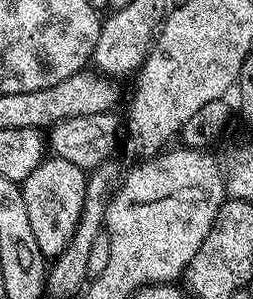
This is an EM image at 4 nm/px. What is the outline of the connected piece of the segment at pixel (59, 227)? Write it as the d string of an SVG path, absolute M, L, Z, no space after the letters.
M46 157L39 169L34 169L31 177L21 183L23 201L27 201L27 214L31 220L31 233L35 233L39 253L43 253L46 260L56 259L63 249L67 249L71 237L75 237L79 217L83 213L86 182L87 172L79 165L71 165L71 161L56 157Z

